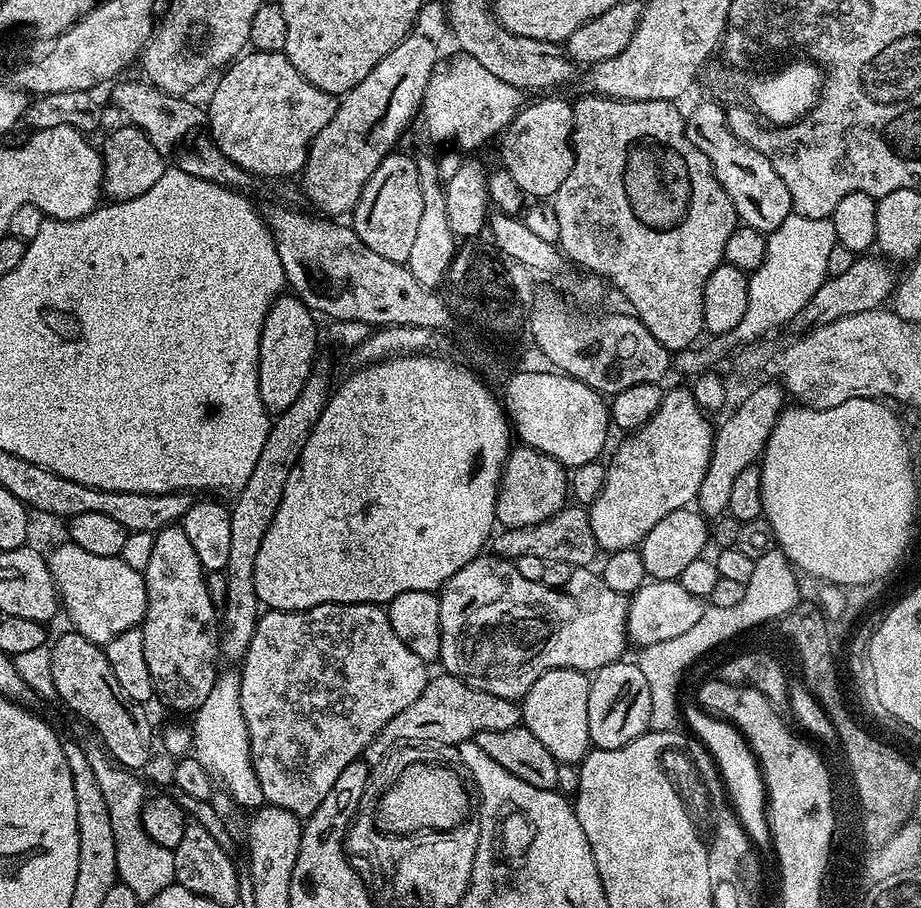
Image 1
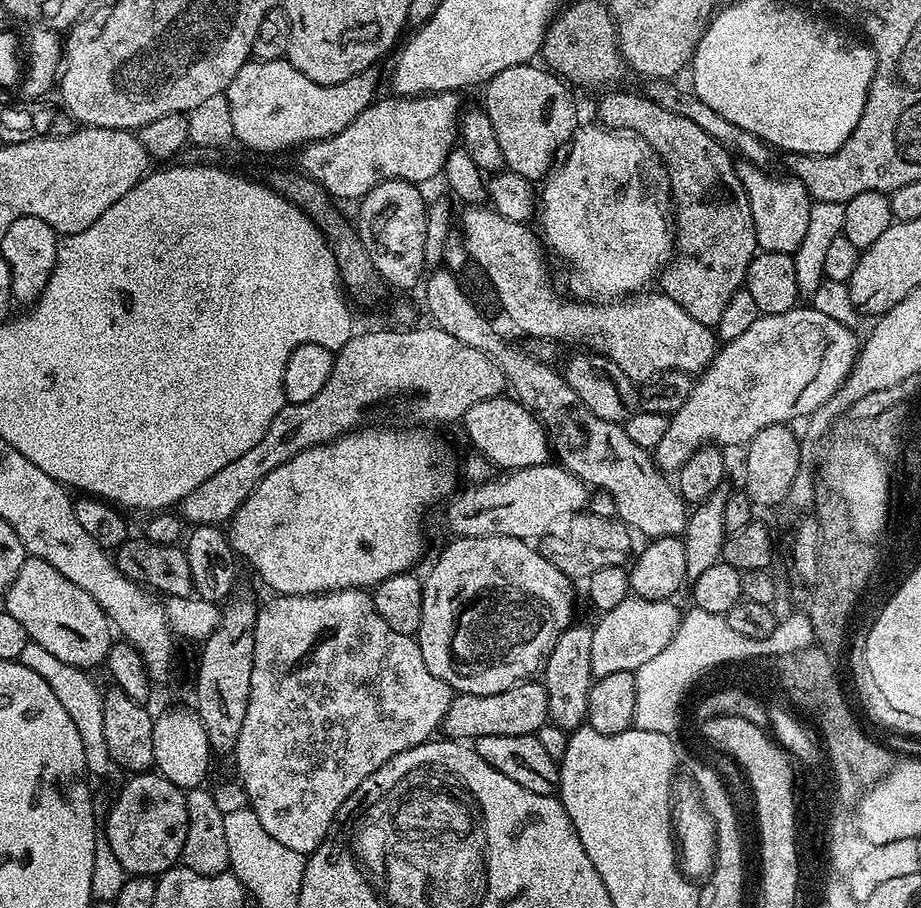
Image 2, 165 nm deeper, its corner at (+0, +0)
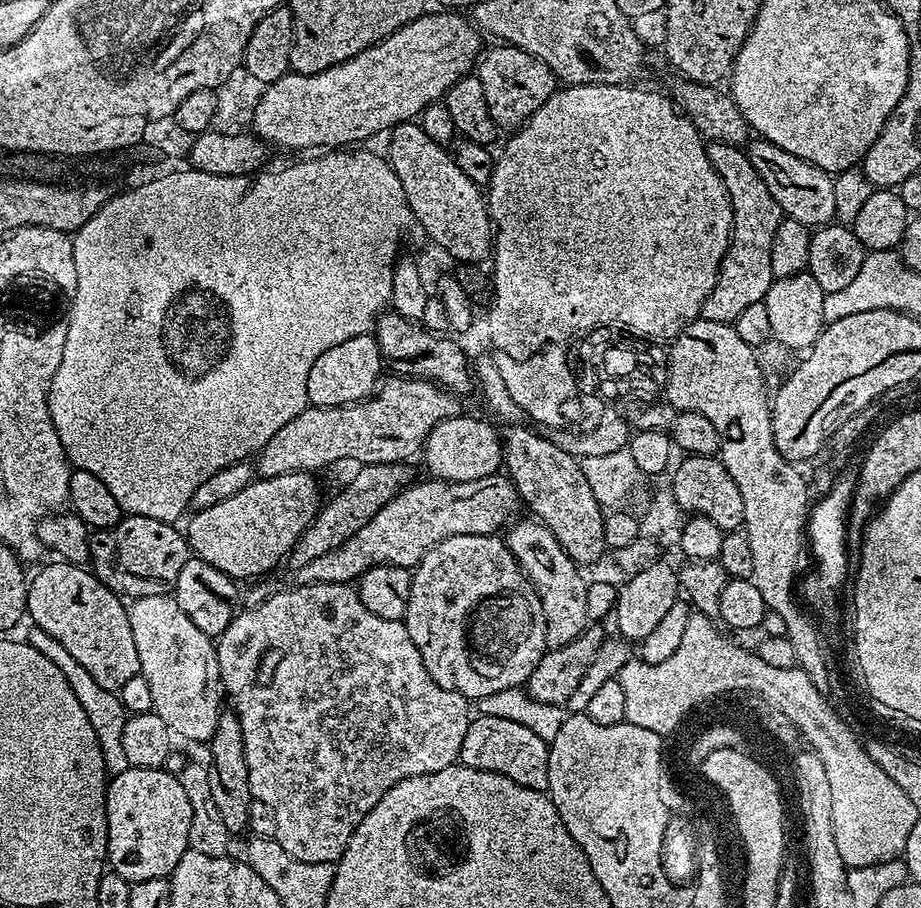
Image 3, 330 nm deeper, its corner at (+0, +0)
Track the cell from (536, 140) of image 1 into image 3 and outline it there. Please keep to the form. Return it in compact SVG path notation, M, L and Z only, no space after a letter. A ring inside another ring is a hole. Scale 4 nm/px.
M501 43L496 47L500 48L492 48L489 52L487 49L483 53L474 75L482 82L486 106L490 109L490 118L494 118L497 129L504 130L504 128L508 128L507 130L515 130L526 123L534 112L552 96L552 93L558 87L558 81L555 74L550 70L550 66L546 66L546 62L534 58L534 54L526 54L526 50L516 47L515 44Z

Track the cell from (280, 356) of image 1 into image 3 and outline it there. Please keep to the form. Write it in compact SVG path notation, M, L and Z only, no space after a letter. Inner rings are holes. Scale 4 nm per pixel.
M375 335L355 336L346 342L338 342L338 346L330 346L330 350L318 354L314 366L310 366L310 378L306 378L309 405L329 408L367 400L381 383L380 364L382 357Z

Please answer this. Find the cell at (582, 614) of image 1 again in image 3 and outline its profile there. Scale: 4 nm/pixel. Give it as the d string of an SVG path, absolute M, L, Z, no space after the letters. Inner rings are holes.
M496 534L491 536L455 536L454 538L446 538L446 542L438 542L438 546L431 548L420 559L419 564L412 572L410 598L408 599L403 622L410 634L410 639L414 642L414 646L418 646L418 654L422 654L422 666L426 666L426 670L430 670L430 678L434 678L434 682L438 682L438 686L467 696L469 701L472 702L479 702L484 696L490 694L498 694L498 690L527 685L530 674L534 674L534 666L538 666L538 662L544 657L548 648L542 602L536 591L533 590L528 577L521 572L520 565L516 563L514 554L508 548L507 543Z

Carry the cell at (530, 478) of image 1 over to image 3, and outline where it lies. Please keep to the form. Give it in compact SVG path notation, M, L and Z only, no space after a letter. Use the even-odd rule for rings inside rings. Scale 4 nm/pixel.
M400 463L359 465L355 469L357 472L353 474L352 481L312 517L310 526L306 526L306 530L289 552L287 567L290 566L289 569L295 570L306 566L306 562L314 562L314 558L322 558L322 554L334 550L358 530L362 530L362 526L366 526L370 518L374 518L374 514L378 514L378 510L382 510L382 506L386 506L386 502L394 499L409 483L410 477L406 469L407 467Z

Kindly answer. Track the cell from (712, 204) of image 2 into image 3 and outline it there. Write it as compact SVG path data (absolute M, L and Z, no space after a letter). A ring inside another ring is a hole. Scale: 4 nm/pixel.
M709 143L707 149L710 162L726 186L732 203L732 238L720 264L720 275L716 277L716 284L706 298L700 316L710 322L735 325L738 314L761 303L766 290L770 290L774 279L770 266L770 246L774 246L782 213L743 147Z

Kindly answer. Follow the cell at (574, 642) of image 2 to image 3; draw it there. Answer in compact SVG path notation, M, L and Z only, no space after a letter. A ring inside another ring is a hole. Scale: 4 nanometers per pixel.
M535 518L527 519L521 524L513 523L507 529L509 532L508 536L506 535L506 543L514 554L516 563L520 565L521 572L528 577L542 602L548 648L566 646L578 638L590 624L586 610L589 581L584 580L583 574L580 573L583 572L581 565L575 564L570 554L562 550L558 538L554 538L552 531Z

